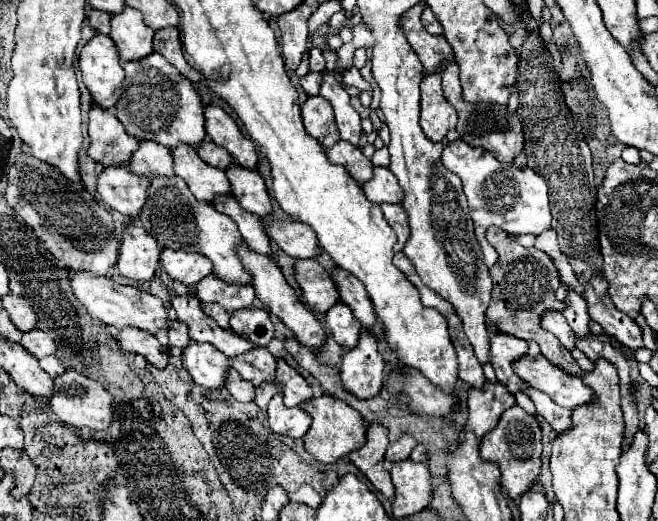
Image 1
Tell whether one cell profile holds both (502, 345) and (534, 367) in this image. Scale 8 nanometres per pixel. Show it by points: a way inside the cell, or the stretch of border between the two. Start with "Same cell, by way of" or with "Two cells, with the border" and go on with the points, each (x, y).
Two cells, with the border (527, 355), (524, 355), (521, 359), (516, 359), (513, 365), (517, 376), (524, 380), (528, 387)

